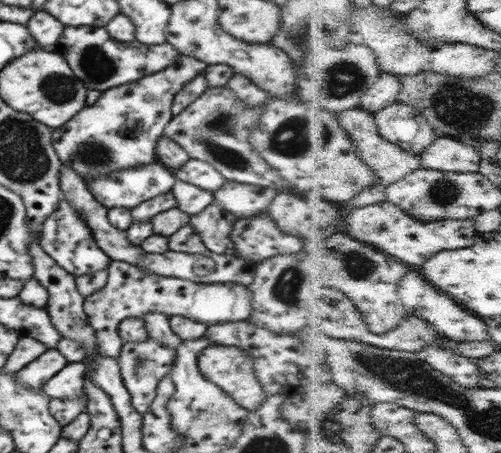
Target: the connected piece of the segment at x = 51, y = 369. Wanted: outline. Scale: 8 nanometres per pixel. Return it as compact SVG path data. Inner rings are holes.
M47 349L36 360L17 371L18 382L31 389L41 389L43 384L56 376L67 363L59 350Z

